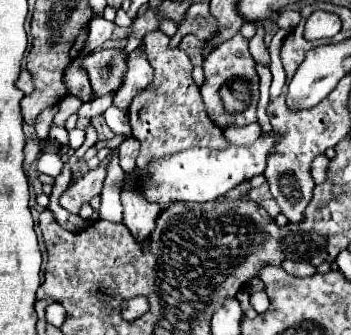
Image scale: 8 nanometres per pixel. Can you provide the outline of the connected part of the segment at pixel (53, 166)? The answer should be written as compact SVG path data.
M50 152L42 154L42 156L38 158L36 166L38 166L38 170L40 170L42 174L48 174L48 176L52 176L52 178L60 176L60 172L62 172L62 168L64 168L64 164L62 164L62 160L60 160L60 154L50 154Z

